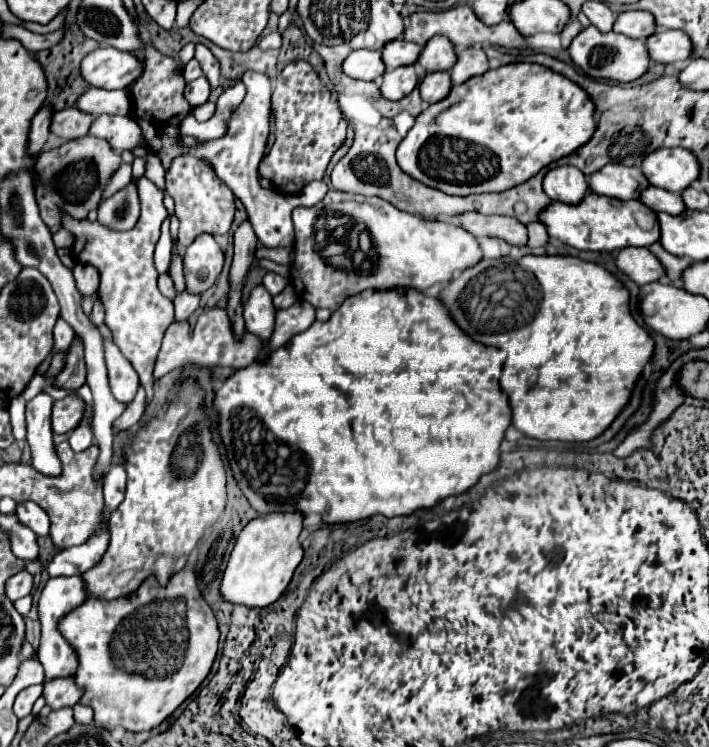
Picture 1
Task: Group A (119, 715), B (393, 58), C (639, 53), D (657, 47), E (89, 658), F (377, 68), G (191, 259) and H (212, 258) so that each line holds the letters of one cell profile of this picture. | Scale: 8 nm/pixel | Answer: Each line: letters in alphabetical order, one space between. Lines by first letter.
A E
B
C
D
F
G H

